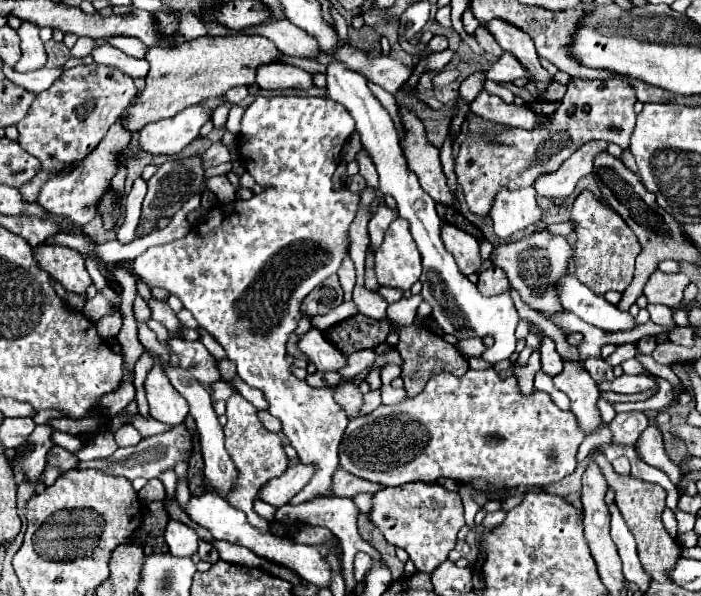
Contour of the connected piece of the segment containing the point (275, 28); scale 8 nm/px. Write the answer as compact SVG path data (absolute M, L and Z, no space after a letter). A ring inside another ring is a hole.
M289 19L267 21L255 27L243 29L245 35L263 35L275 43L275 47L285 55L297 55L315 61L315 51L319 51L319 43L315 37L307 35L303 29L295 27Z

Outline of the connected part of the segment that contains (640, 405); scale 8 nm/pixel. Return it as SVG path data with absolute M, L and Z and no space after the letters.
M657 378L658 391L651 398L645 401L627 402L627 403L615 403L614 409L617 413L630 412L630 411L646 411L656 410L661 411L671 405L672 400L675 398L675 394L672 391L672 385L663 379Z

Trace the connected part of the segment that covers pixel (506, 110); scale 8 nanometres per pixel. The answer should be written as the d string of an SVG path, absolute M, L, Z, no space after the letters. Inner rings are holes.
M481 91L475 97L475 101L471 103L471 111L483 119L489 119L501 125L509 125L509 127L523 127L523 129L535 127L539 119L543 117L523 105L505 103L501 97L489 95L487 91Z

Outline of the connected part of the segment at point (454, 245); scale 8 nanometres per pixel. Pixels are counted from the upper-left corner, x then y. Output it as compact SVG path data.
M443 223L441 225L441 241L445 249L455 257L457 267L463 275L471 275L481 267L481 255L479 255L479 243L473 235L465 233L463 229Z

